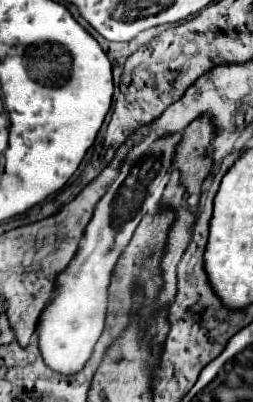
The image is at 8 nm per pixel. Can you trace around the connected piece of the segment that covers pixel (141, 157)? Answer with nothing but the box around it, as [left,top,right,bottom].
[36,136,176,376]

